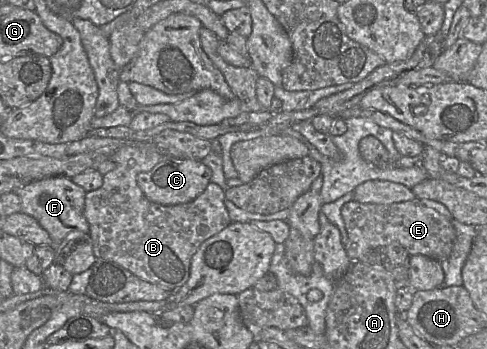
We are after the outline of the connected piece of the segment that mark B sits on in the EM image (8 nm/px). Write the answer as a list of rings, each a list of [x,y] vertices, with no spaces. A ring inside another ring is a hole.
[[[125,144],[117,149],[113,153],[116,167],[103,175],[100,188],[86,192],[83,213],[89,224],[89,237],[97,259],[113,261],[138,278],[173,292],[188,280],[191,258],[199,246],[227,227],[231,220],[224,204],[225,190],[216,183],[209,182],[198,197],[184,204],[165,206],[147,199],[137,184],[137,175],[151,170],[162,159],[163,154],[155,145]]]

